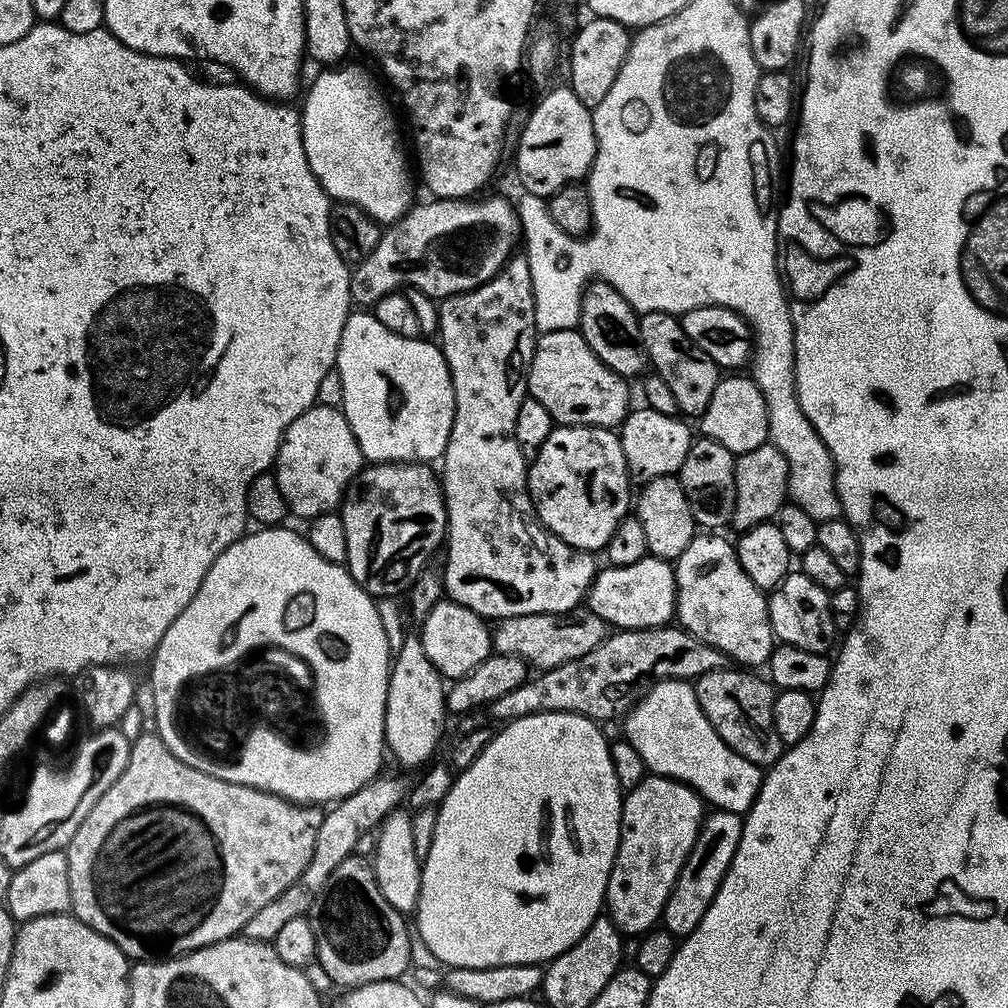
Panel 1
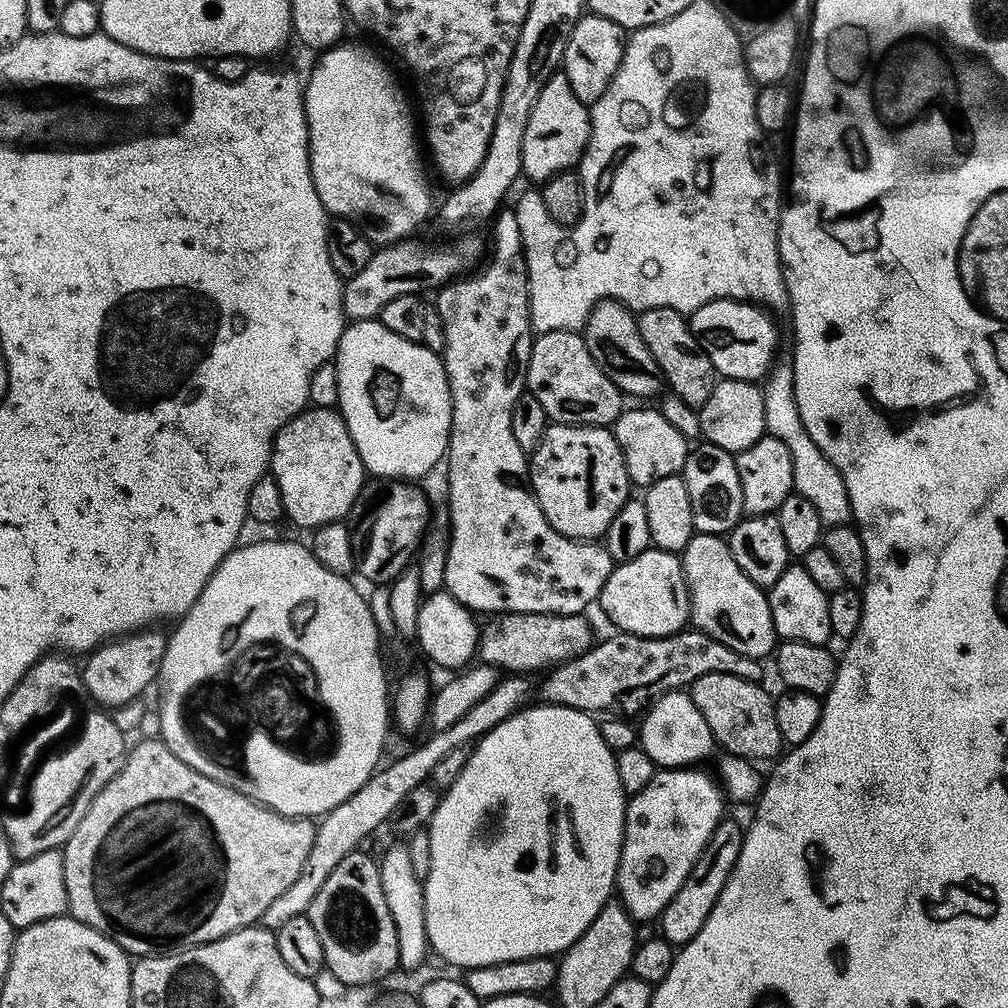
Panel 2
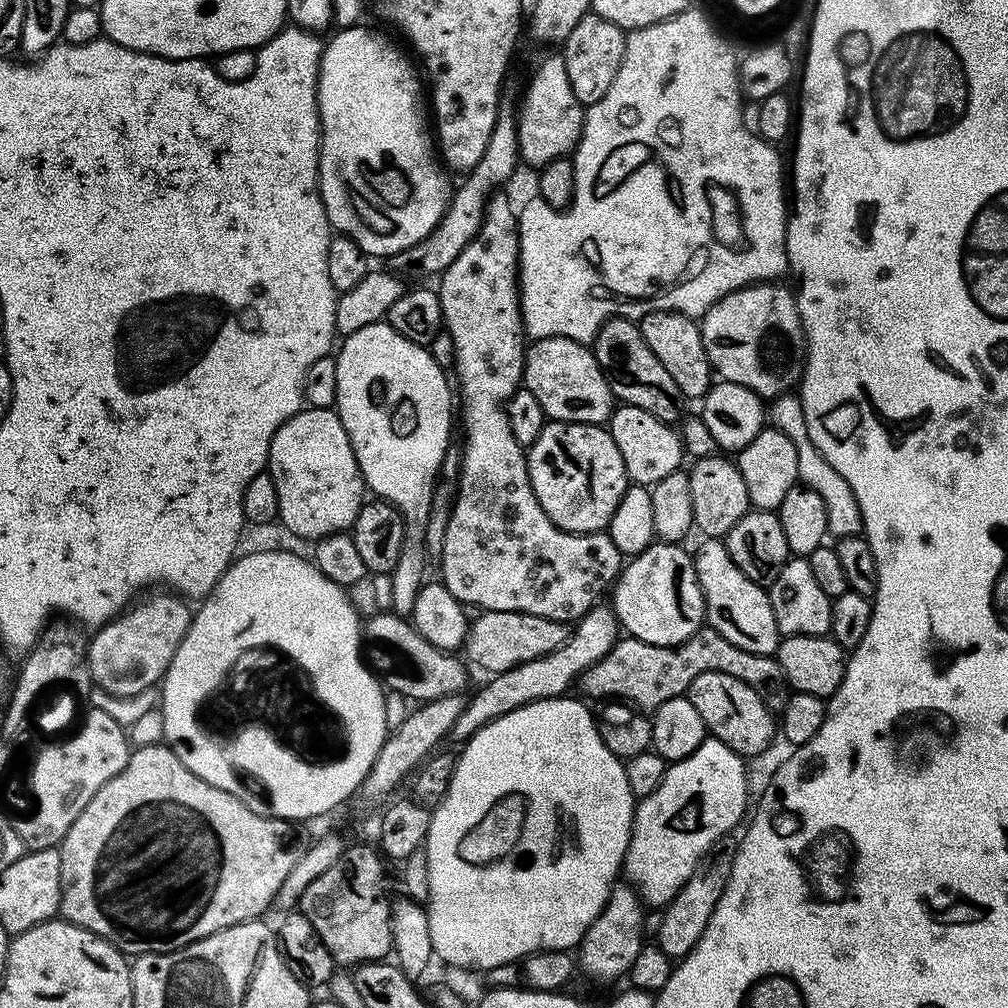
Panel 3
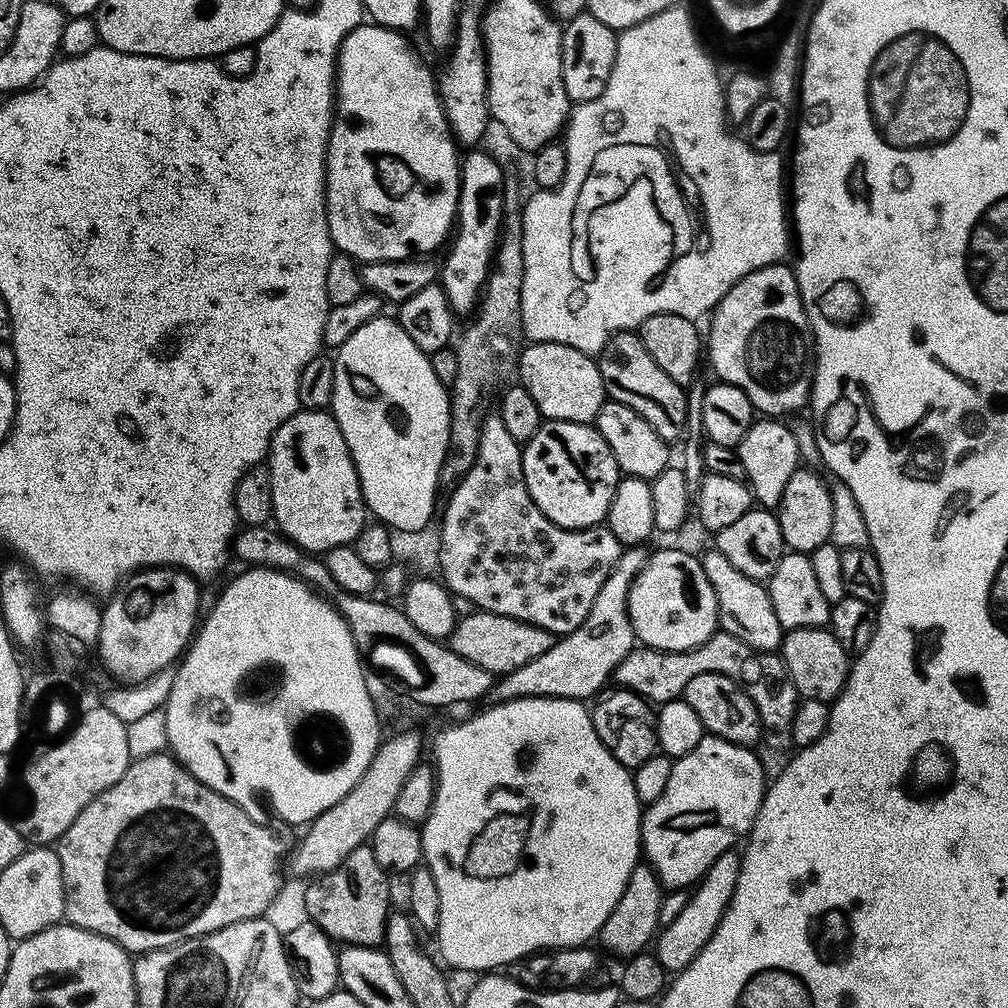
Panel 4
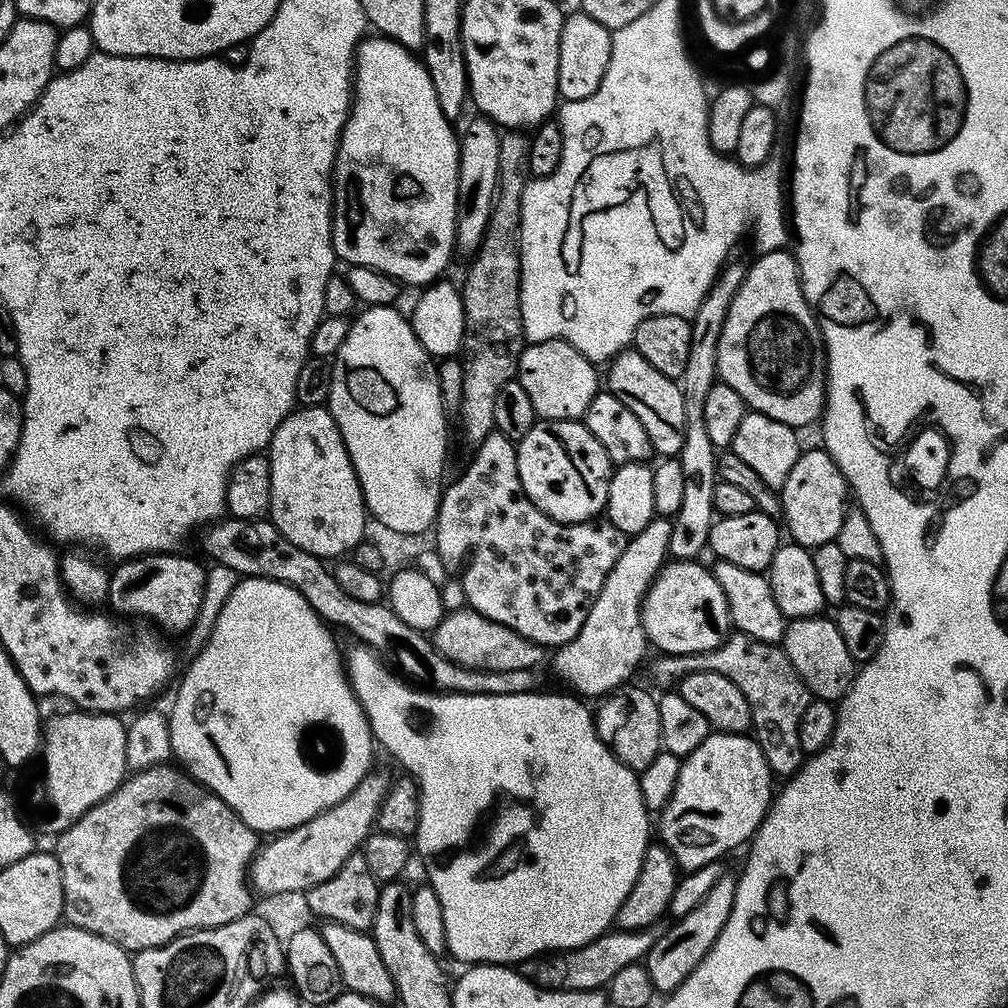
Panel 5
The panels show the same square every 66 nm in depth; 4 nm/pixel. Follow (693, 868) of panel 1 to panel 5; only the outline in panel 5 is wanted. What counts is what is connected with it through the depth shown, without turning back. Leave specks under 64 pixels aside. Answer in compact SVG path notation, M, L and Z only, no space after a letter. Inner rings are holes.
M735 875L719 876L714 882L714 886L710 886L710 894L706 894L706 898L702 898L702 902L698 902L698 906L694 906L694 910L690 910L690 914L679 917L665 932L661 931L657 935L654 946L646 957L646 967L652 979L652 987L657 993L670 994L678 986L682 986L682 982L686 982L686 978L690 978L690 974L696 969L698 962L702 962L702 958L706 958L706 954L714 946L718 934L722 934L722 926L726 926L726 922L730 918L730 910L734 910L736 882Z

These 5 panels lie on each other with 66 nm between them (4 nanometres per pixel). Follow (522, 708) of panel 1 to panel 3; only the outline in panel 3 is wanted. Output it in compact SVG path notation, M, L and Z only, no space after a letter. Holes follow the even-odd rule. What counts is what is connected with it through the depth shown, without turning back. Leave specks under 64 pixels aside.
M705 626L675 648L654 646L631 638L617 639L614 647L598 663L583 672L578 684L584 687L585 697L593 696L600 701L615 698L620 702L631 702L637 709L652 714L667 700L684 696L690 682L694 682L698 674L707 672L730 674L730 678L738 678L757 690L781 687L784 679L775 656L750 654L750 650L734 646L734 642L726 642L718 630Z

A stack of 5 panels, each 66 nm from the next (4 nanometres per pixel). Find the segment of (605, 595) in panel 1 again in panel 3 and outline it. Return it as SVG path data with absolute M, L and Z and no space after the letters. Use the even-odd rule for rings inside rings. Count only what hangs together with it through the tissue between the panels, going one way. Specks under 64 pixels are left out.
M653 542L652 545L631 557L623 565L622 571L615 581L614 591L611 593L611 607L614 609L616 618L621 629L624 628L633 640L641 640L654 646L670 646L686 642L697 632L699 628L705 627L706 617L704 615L704 595L702 586L698 582L696 573L696 562L691 551L688 552L676 542Z

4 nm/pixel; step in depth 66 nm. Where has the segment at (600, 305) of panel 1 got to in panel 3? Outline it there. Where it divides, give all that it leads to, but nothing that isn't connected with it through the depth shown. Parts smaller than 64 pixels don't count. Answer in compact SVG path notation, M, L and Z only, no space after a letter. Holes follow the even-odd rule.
M628 318L608 320L598 330L590 347L607 375L613 397L620 404L638 406L654 414L663 424L675 425L681 419L682 397L678 386L674 386L674 378L670 378L670 373L662 367L662 362L654 358L654 350L646 346L646 338L642 338L639 323Z

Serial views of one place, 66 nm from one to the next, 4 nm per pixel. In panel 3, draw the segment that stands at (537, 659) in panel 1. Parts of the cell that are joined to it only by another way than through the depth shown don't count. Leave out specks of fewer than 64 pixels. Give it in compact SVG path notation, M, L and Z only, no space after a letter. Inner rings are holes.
M487 610L479 613L477 620L473 619L468 626L468 634L464 638L463 651L468 651L467 659L485 668L485 673L495 674L505 672L522 662L530 662L534 658L549 656L554 650L561 648L568 640L570 628L563 620L551 620L545 616L535 616L525 612L490 612Z

